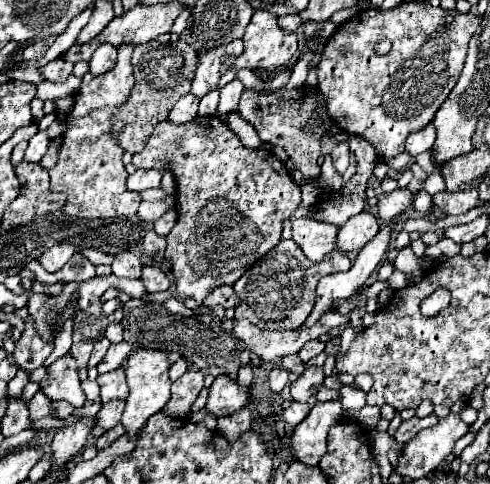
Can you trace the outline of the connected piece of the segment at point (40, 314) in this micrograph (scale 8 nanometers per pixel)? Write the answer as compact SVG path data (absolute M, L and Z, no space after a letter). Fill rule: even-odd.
M70 283L64 287L60 295L50 293L30 293L28 297L28 313L34 319L34 329L46 337L46 341L54 341L66 319L72 319L78 311L78 301L70 301L72 295L78 293L78 285Z

